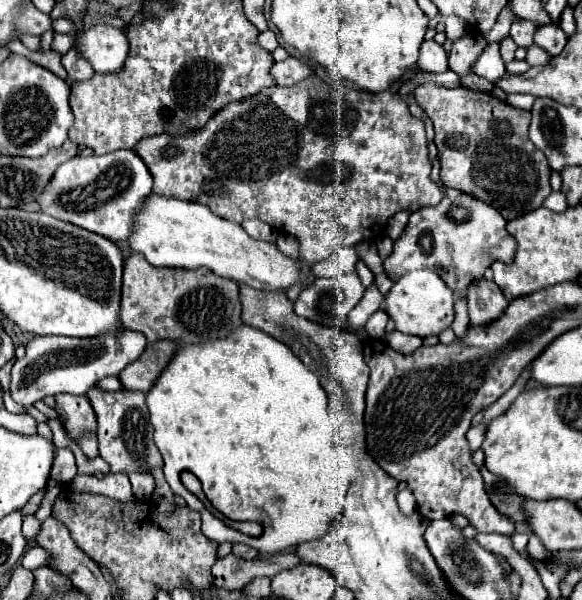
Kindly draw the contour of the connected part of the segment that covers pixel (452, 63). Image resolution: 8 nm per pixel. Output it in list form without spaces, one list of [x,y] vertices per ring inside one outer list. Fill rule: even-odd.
[[[465,34],[461,40],[453,42],[453,48],[449,52],[449,68],[457,76],[467,76],[473,72],[473,64],[485,50],[487,42],[481,34]]]

